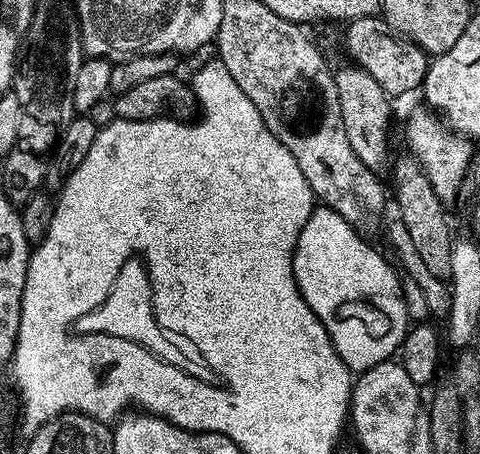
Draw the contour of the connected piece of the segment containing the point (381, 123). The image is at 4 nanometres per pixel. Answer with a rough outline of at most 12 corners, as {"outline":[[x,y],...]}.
{"outline":[[360,66],[334,71],[341,121],[371,170],[392,161],[392,99]]}

